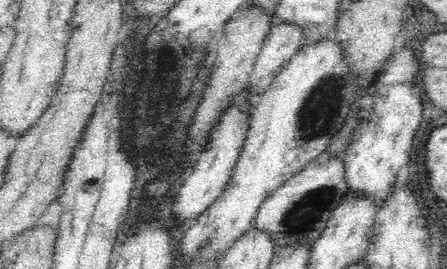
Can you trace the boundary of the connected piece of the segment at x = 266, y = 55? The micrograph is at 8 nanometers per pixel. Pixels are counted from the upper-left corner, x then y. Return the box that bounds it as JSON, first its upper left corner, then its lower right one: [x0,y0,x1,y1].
[249,21,304,96]

